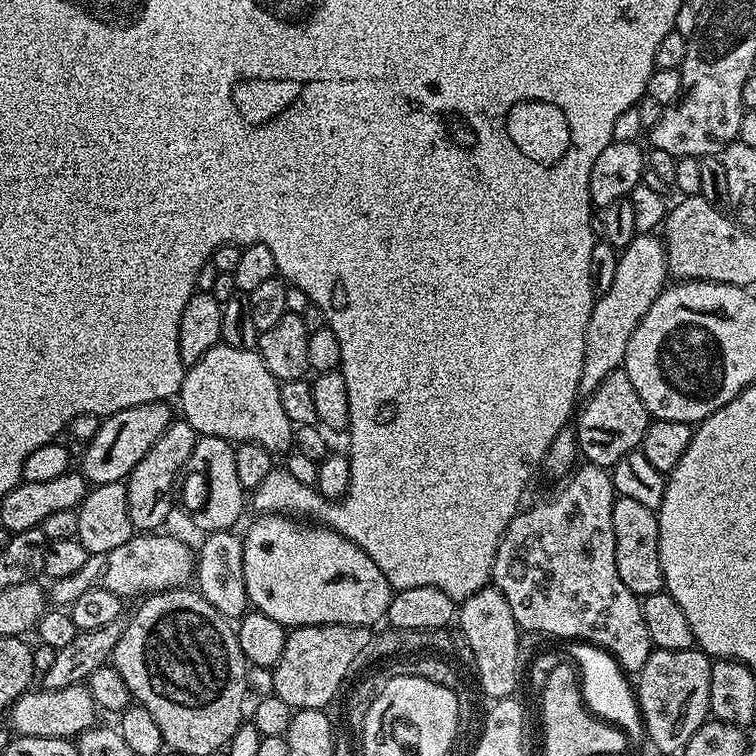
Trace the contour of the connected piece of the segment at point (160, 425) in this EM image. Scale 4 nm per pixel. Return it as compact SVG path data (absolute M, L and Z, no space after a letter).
M155 400L149 404L130 406L126 410L118 410L110 416L105 416L98 426L98 434L87 441L84 461L78 464L89 485L105 484L106 482L127 481L128 475L142 462L142 458L150 450L158 438L168 429L174 419L171 403Z

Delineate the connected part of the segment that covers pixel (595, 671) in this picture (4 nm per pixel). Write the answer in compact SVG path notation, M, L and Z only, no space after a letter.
M574 642L567 648L569 648L567 657L576 665L580 673L581 688L587 707L600 719L607 720L615 724L617 728L623 729L629 741L642 740L643 716L640 714L639 704L636 701L635 689L620 664L607 651L587 642Z

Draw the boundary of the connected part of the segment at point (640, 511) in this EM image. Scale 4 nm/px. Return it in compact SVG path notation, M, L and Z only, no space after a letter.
M617 496L614 502L614 558L618 562L618 578L626 582L635 596L645 597L665 591L660 561L660 518L650 506Z

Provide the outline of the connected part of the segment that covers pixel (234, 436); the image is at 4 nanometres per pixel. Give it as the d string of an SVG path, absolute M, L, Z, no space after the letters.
M227 342L215 344L208 350L197 364L191 365L184 373L184 381L178 393L183 419L200 436L213 436L223 440L231 440L237 444L261 444L273 454L287 453L294 444L294 426L282 408L280 397L281 381L266 370L266 362L262 362L259 351L248 346L237 346Z

